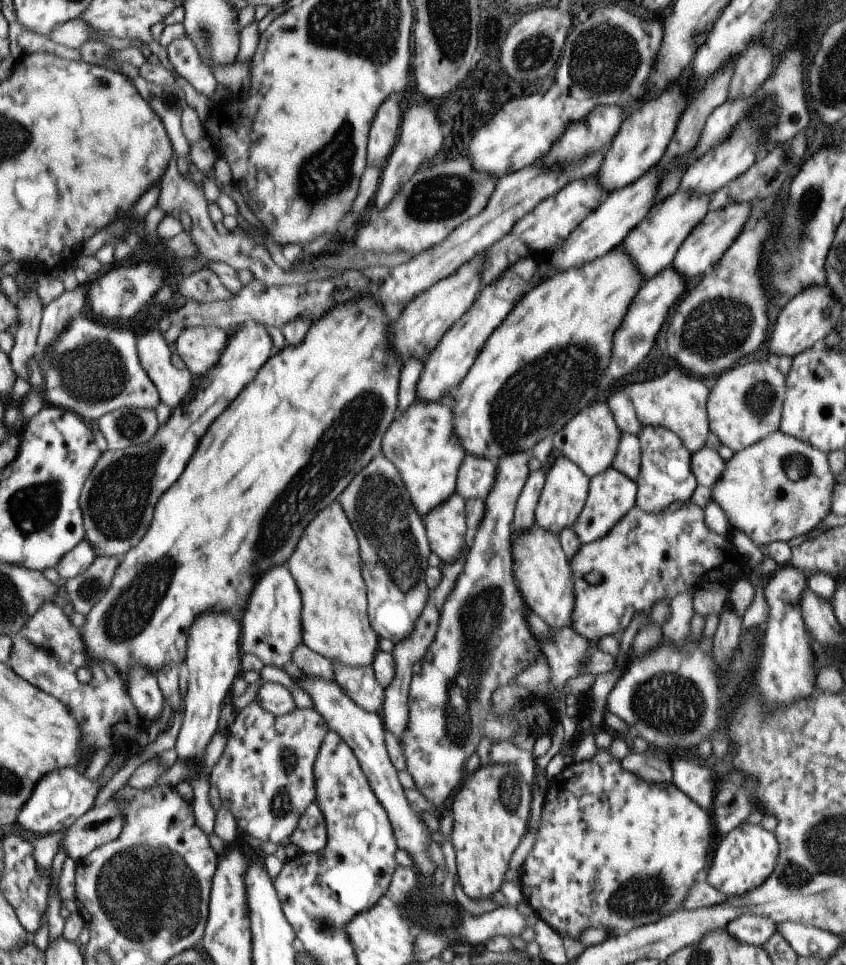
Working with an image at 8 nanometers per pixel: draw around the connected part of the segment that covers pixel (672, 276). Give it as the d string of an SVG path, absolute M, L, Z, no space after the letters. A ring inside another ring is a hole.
M669 266L648 278L643 282L638 293L627 307L625 316L620 322L619 328L614 332L612 338L612 354L611 362L607 366L607 374L617 380L623 374L631 372L649 352L649 348L653 346L653 340L661 328L661 324L665 322L667 310L673 306L677 298L684 294L686 280L681 273L678 273L673 267Z

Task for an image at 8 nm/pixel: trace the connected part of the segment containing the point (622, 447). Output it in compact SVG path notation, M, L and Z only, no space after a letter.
M621 432L610 466L634 481L639 472L640 458L637 435Z

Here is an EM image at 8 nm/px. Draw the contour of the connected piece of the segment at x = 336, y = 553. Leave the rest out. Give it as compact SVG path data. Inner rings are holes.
M337 500L315 513L305 530L300 532L299 540L285 562L300 594L302 643L331 662L337 661L350 667L370 665L378 650L379 638L370 627L366 611L366 588L361 576L361 563L354 530Z

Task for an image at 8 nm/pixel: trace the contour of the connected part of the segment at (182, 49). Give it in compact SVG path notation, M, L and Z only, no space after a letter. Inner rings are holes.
M187 37L172 39L165 47L165 52L169 64L181 78L185 78L199 94L208 99L213 96L218 82L209 68L199 60L195 47Z

